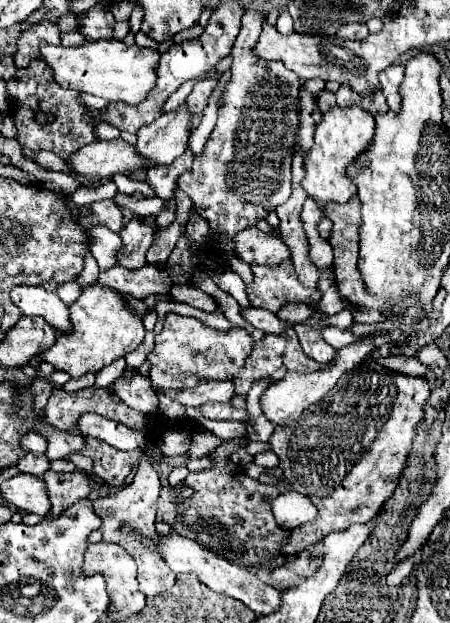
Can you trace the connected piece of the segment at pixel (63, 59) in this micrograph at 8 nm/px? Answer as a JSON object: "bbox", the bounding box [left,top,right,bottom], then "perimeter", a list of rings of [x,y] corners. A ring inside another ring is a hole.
{"bbox":[39,40,161,104],"perimeter":[[[97,40],[71,48],[39,44],[39,56],[53,70],[53,80],[63,88],[87,92],[107,102],[139,104],[155,86],[155,64],[161,54],[155,50],[141,50],[137,44],[125,46],[125,42],[119,40]]]}

